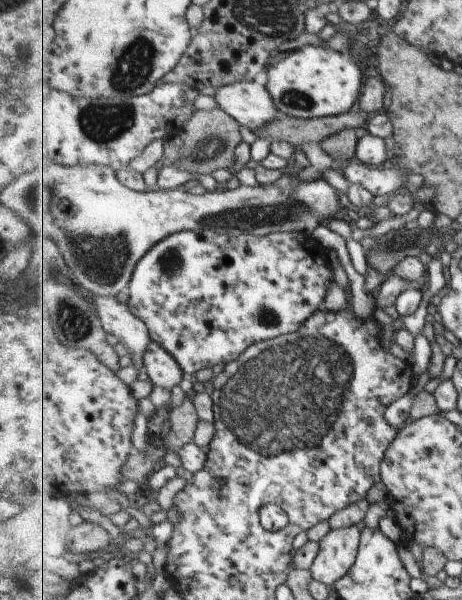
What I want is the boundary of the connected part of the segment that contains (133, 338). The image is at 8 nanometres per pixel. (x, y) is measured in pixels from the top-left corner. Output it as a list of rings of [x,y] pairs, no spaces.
[[[88,294],[94,301],[104,330],[112,340],[123,344],[132,364],[128,368],[121,369],[117,375],[126,385],[132,385],[138,381],[140,373],[145,368],[145,354],[149,351],[151,334],[146,323],[139,319],[130,309],[129,305],[120,303],[118,299],[94,296]]]

